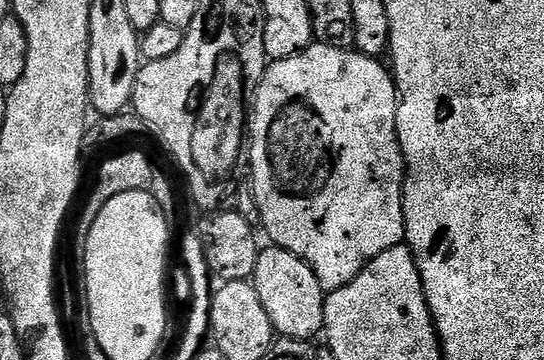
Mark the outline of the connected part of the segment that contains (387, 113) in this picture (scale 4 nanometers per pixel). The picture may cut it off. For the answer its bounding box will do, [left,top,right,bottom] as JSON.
[247,41,404,292]

